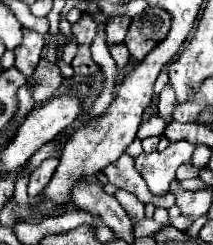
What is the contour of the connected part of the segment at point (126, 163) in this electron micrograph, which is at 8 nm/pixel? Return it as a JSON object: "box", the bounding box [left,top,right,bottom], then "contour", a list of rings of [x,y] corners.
{"box":[104,154,176,208],"contour":[[[122,154],[122,156],[118,158],[118,162],[106,166],[104,174],[108,176],[108,182],[110,182],[110,184],[132,192],[142,204],[152,204],[152,206],[156,206],[156,208],[170,208],[170,206],[174,204],[174,200],[176,200],[174,194],[154,196],[154,194],[148,190],[144,178],[136,172],[136,168],[134,168],[134,158],[132,158],[132,156]]]}

